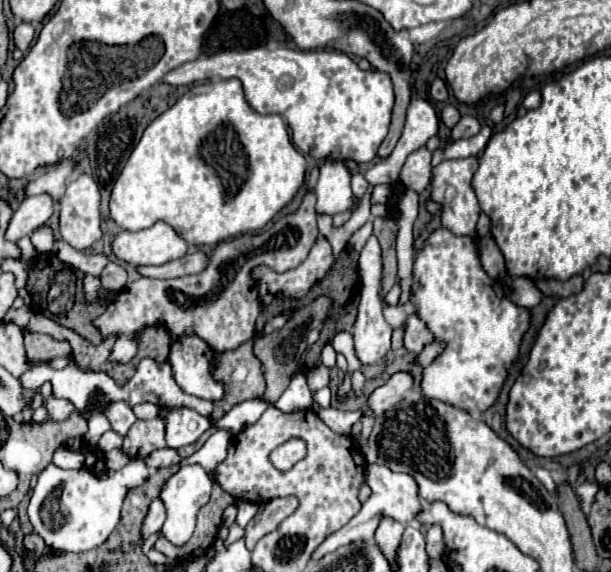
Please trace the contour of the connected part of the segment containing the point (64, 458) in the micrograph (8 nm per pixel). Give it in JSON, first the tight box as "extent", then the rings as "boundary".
{"extent":[54,445,98,469],"boundary":[[[94,445],[94,447],[90,447],[88,451],[70,451],[68,447],[60,447],[58,451],[56,451],[56,455],[54,455],[54,463],[58,465],[58,467],[62,467],[62,469],[80,469],[80,467],[84,467],[84,459],[86,459],[86,455],[92,451],[92,449],[98,449],[98,445]]]}

